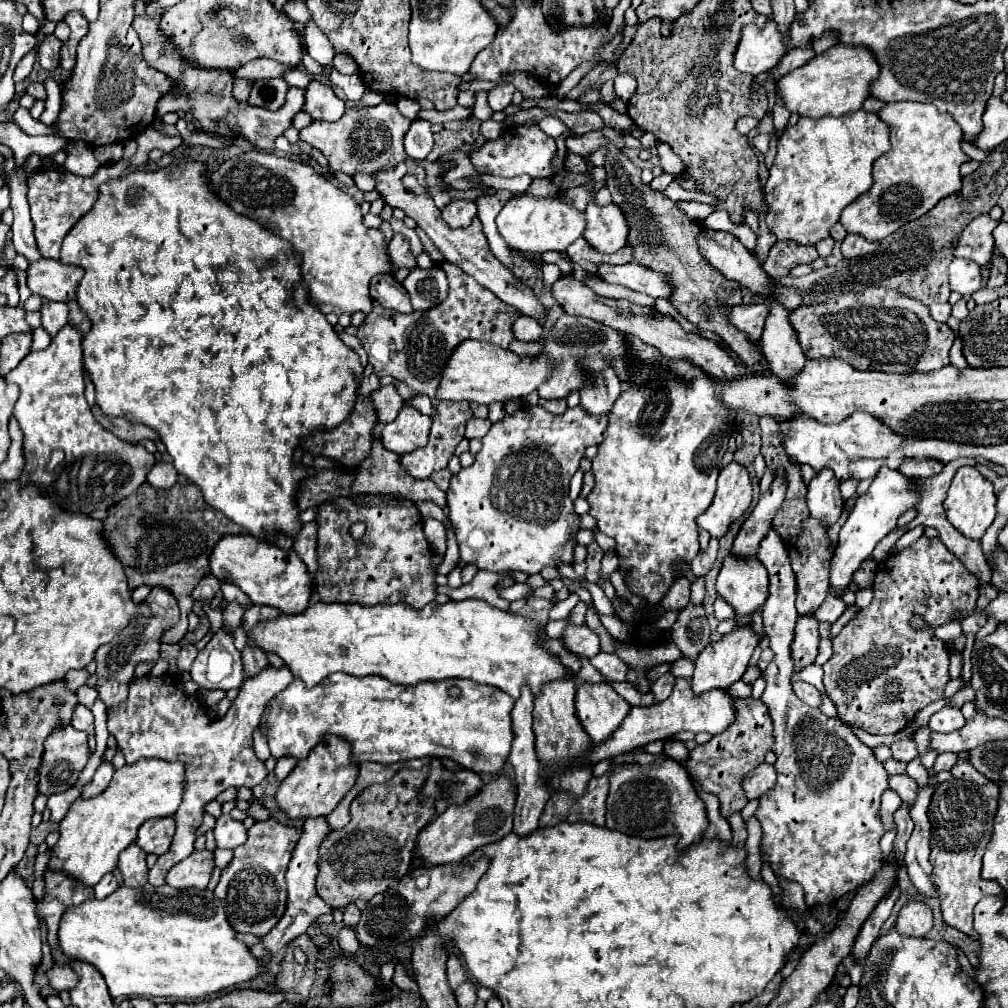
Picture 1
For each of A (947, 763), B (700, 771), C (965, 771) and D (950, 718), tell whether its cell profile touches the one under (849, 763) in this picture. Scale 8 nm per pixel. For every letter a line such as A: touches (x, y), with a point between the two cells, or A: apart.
A: apart
B: touches (771, 720)
C: apart
D: apart

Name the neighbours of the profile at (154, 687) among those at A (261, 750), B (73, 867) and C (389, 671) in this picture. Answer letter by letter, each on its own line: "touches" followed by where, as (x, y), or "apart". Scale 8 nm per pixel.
A: touches (253, 749)
B: touches (167, 761)
C: touches (290, 669)

